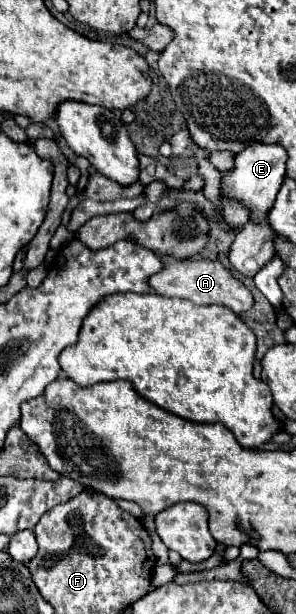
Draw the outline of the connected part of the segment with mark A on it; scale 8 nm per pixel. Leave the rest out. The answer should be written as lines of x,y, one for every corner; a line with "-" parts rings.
160,256
162,270
150,276
150,288
168,298
182,298
190,300
194,304
220,304
230,308
236,314
242,314
248,310
248,306
254,304
254,298
250,290
236,280
230,270
226,270
220,262
214,260
178,260
174,256

